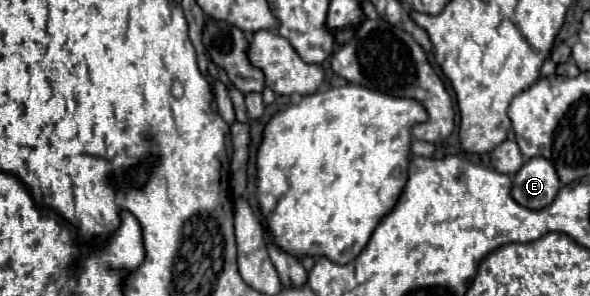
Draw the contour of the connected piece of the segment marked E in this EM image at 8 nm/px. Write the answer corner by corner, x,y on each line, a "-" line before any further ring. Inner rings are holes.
544,157
528,159
512,179
512,197
526,209
538,211
548,207
558,191
558,175

